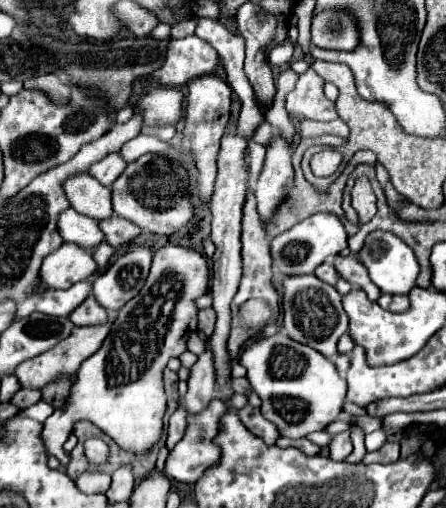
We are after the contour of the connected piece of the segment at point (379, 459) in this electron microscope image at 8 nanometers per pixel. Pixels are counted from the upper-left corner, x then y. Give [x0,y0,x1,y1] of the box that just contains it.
[362,443,400,465]

